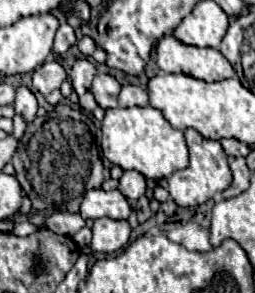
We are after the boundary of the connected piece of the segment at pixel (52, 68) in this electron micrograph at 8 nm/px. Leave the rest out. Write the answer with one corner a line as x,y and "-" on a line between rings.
51,60
51,62
43,62
39,68
35,68
35,72
33,72
33,86
43,96
47,96
55,88
59,88
65,78
67,78
67,74
61,68
61,64
55,62
55,60

